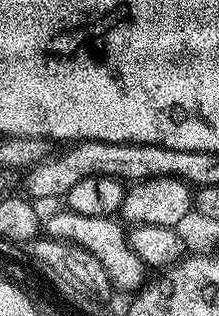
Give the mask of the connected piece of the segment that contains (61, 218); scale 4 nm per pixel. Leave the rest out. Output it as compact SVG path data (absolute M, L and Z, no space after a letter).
M60 207L56 213L51 213L48 217L46 214L42 218L41 229L52 241L68 241L71 245L85 247L91 255L100 260L116 290L138 291L148 280L149 270L141 263L141 259L137 259L137 255L133 255L133 247L129 247L127 242L127 233L117 222L115 217L81 215L72 209Z

